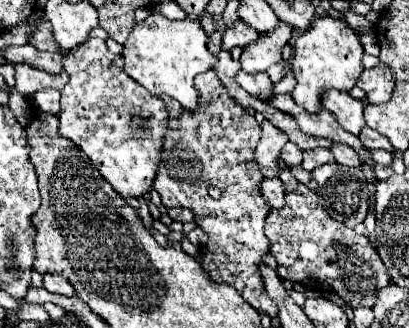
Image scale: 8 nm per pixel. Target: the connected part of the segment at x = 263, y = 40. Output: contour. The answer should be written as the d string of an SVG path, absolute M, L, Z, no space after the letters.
M279 22L277 30L259 34L257 42L243 48L241 54L241 68L245 72L265 72L271 64L281 62L281 48L291 40L293 26L287 22Z

